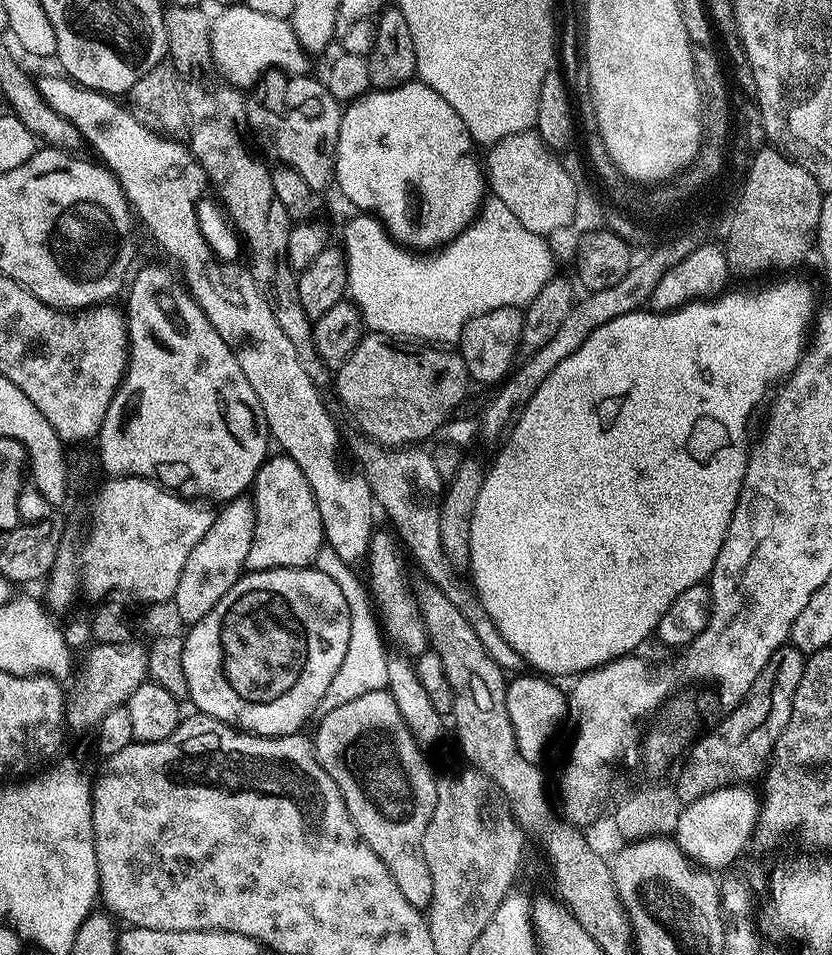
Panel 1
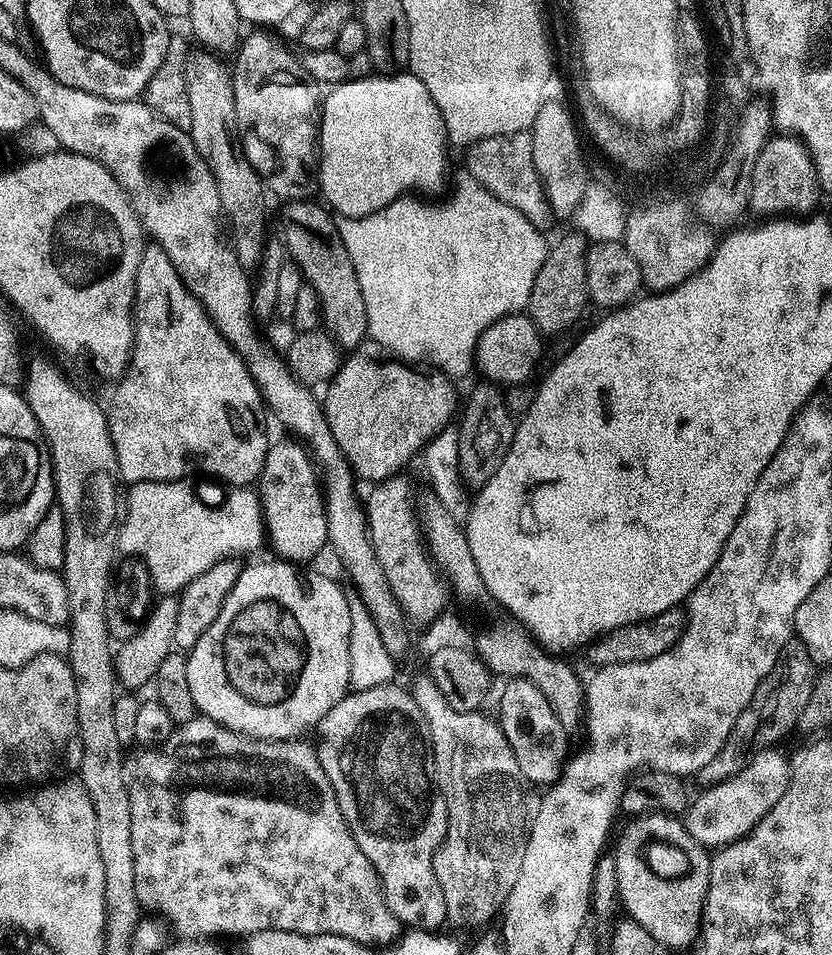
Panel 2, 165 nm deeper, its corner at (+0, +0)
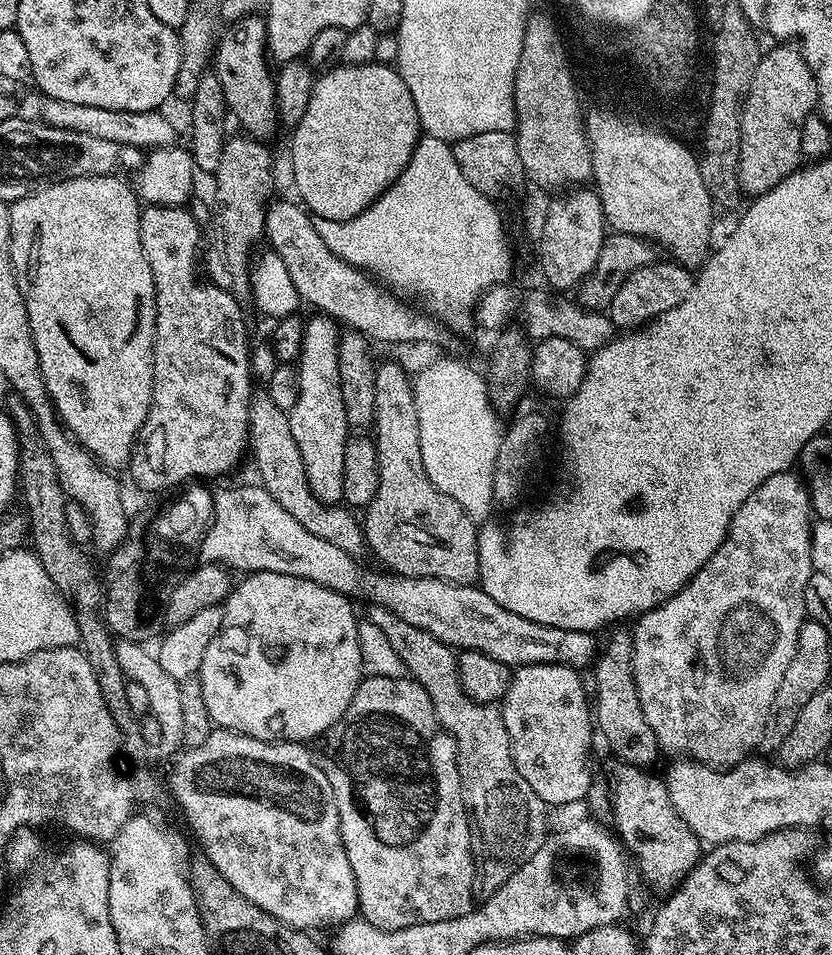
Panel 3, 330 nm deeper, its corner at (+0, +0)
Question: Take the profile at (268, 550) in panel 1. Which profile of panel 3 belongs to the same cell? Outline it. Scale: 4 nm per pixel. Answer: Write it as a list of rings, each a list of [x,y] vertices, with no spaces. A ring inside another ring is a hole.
[[[312,315],[304,320],[304,337],[296,374],[298,402],[294,402],[292,411],[288,413],[288,421],[294,442],[298,442],[298,454],[302,454],[310,490],[325,506],[336,506],[344,499],[344,455],[350,439],[338,378],[341,329],[329,315]]]

